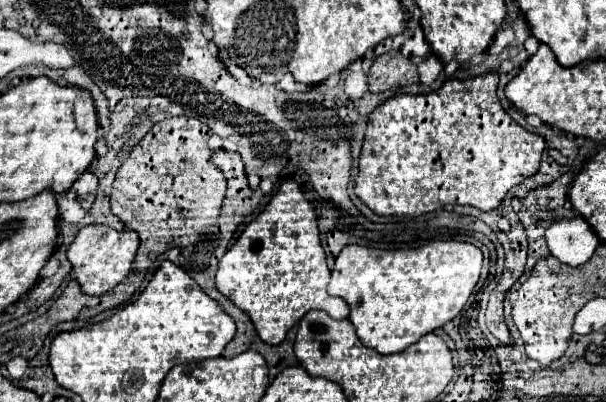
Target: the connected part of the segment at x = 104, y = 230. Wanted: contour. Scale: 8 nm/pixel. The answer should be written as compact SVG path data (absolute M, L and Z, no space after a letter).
M84 226L78 230L76 238L68 246L68 260L72 262L82 292L90 296L100 296L104 292L110 292L116 284L120 284L128 276L136 250L138 250L138 234L134 230L118 232L110 226Z

